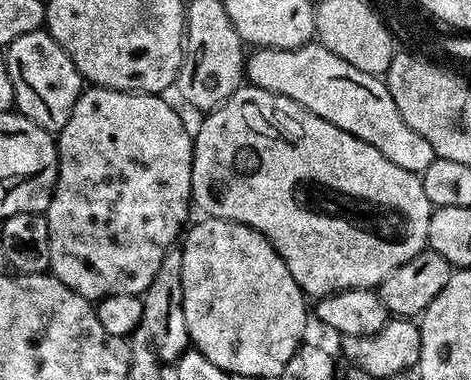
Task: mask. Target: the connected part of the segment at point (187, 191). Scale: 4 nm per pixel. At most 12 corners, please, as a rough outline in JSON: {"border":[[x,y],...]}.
{"border":[[87,87],[57,135],[50,272],[142,295],[180,240],[193,133]]}

